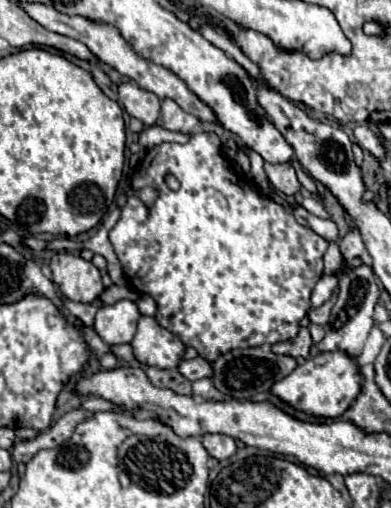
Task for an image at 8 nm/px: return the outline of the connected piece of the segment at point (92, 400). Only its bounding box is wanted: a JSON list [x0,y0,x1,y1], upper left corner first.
[82,397,114,413]

